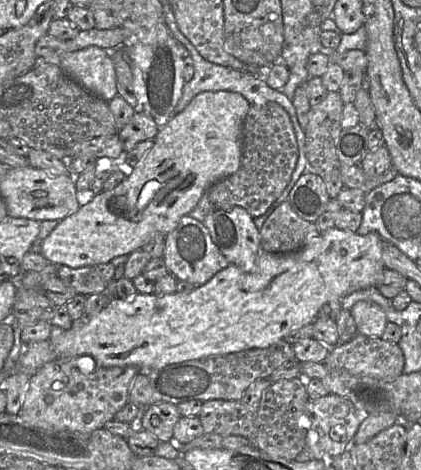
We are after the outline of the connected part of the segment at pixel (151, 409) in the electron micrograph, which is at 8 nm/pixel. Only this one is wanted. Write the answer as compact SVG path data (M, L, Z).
M157 402L147 406L131 422L132 432L144 429L153 434L160 442L173 438L174 426L181 418L176 405Z

